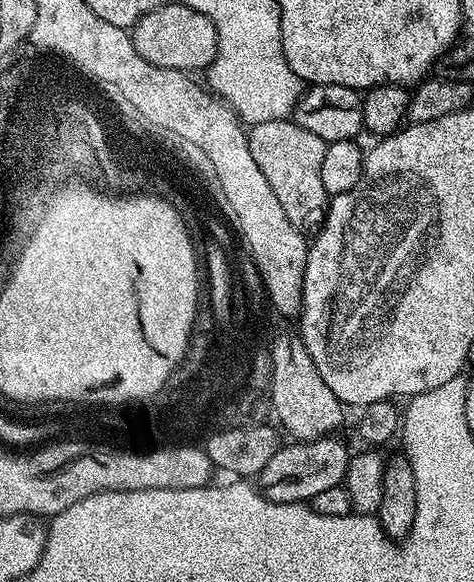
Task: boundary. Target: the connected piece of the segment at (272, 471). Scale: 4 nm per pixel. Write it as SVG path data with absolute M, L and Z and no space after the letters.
M330 435L314 441L293 441L292 443L282 444L281 448L275 451L275 455L271 455L271 463L267 463L267 467L263 467L263 471L259 475L259 482L261 481L259 492L275 503L300 505L309 503L313 496L322 494L323 491L340 486L345 480L351 449L348 449L339 438L340 436Z

